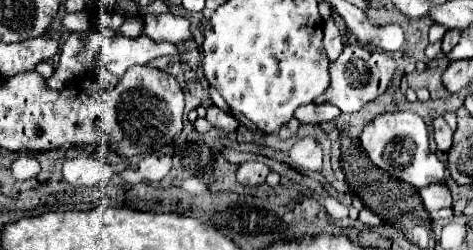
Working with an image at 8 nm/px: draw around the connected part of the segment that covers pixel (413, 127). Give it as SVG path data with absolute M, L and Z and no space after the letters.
M383 112L377 114L373 120L369 120L361 134L361 144L371 162L379 166L381 170L387 170L391 176L415 186L423 188L429 184L445 184L449 178L449 172L445 168L445 162L429 150L429 132L427 124L419 114L413 112Z

